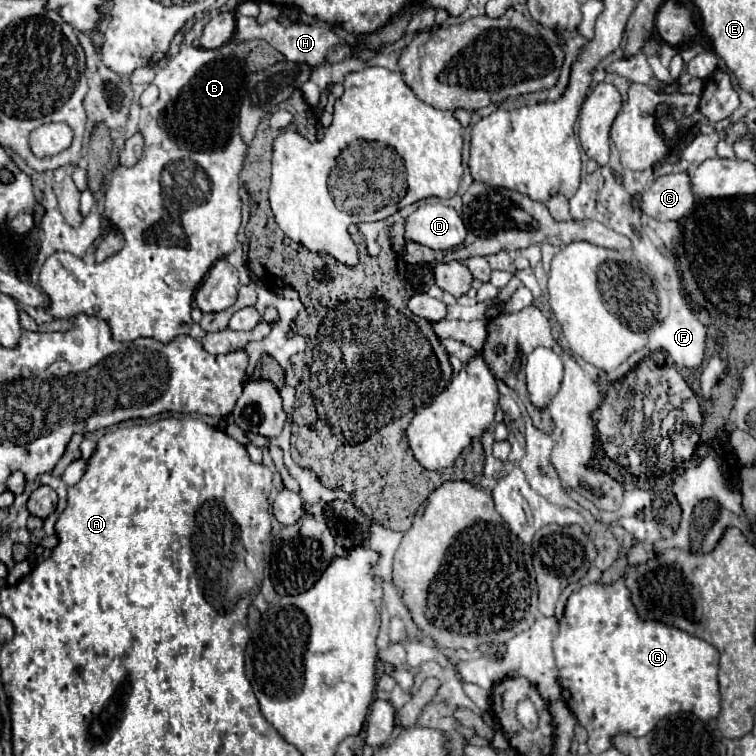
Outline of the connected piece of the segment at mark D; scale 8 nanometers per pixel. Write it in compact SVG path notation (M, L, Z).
M424 204L406 220L406 240L424 244L432 250L450 250L462 244L466 228L452 206Z

